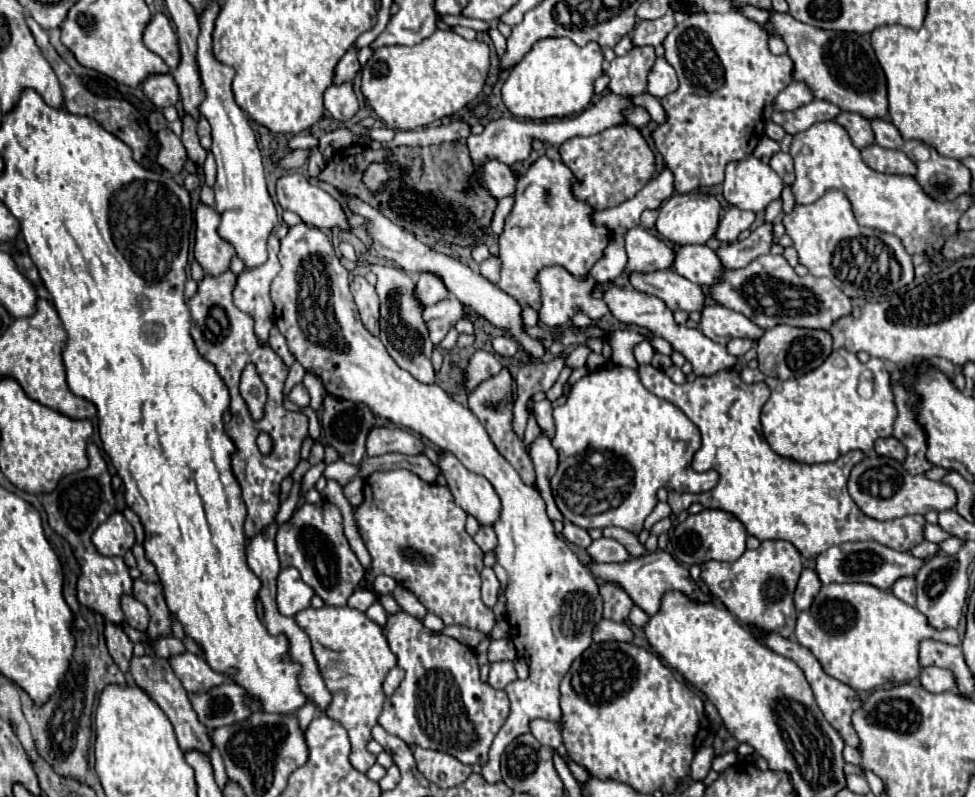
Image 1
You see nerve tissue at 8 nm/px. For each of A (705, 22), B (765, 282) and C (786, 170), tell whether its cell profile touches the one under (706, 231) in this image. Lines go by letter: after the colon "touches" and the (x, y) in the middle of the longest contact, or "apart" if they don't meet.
A: touches (685, 192)
B: apart
C: apart

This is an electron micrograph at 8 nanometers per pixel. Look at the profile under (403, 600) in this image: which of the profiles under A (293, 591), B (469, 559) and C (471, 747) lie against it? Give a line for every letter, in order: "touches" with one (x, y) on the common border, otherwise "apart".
A: apart
B: touches (414, 595)
C: touches (410, 614)

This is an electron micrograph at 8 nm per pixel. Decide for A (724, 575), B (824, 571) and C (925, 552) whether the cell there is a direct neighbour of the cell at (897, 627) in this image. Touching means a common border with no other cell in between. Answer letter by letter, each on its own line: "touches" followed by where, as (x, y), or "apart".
A: touches (795, 624)
B: touches (859, 582)
C: apart

